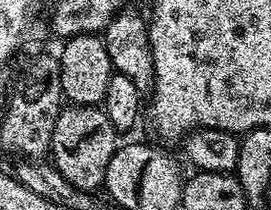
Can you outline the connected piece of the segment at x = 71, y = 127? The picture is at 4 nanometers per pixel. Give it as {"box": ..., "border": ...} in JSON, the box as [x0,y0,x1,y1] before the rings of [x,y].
{"box":[50,104,117,192],"border":[[[69,104],[61,108],[58,123],[54,123],[50,161],[65,177],[66,182],[84,192],[99,190],[104,184],[104,168],[116,154],[117,148],[117,131],[110,119],[106,119],[100,105]]]}

